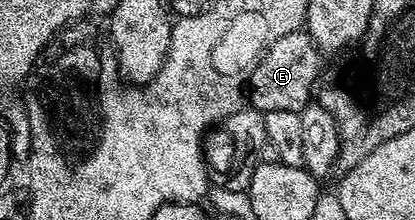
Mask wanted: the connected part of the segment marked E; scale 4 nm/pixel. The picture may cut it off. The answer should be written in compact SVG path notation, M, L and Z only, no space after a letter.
M300 29L293 33L285 33L285 37L277 37L277 41L273 41L273 45L269 45L269 49L263 51L263 56L251 70L250 106L264 113L277 109L302 112L303 108L312 102L321 79L319 58L321 52L306 30Z

